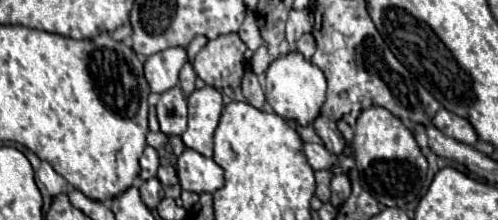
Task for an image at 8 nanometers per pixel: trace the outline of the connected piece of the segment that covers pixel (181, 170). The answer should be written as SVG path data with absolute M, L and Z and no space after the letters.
M185 148L185 152L177 160L177 174L181 180L181 188L189 192L215 192L223 186L223 170L199 152Z

